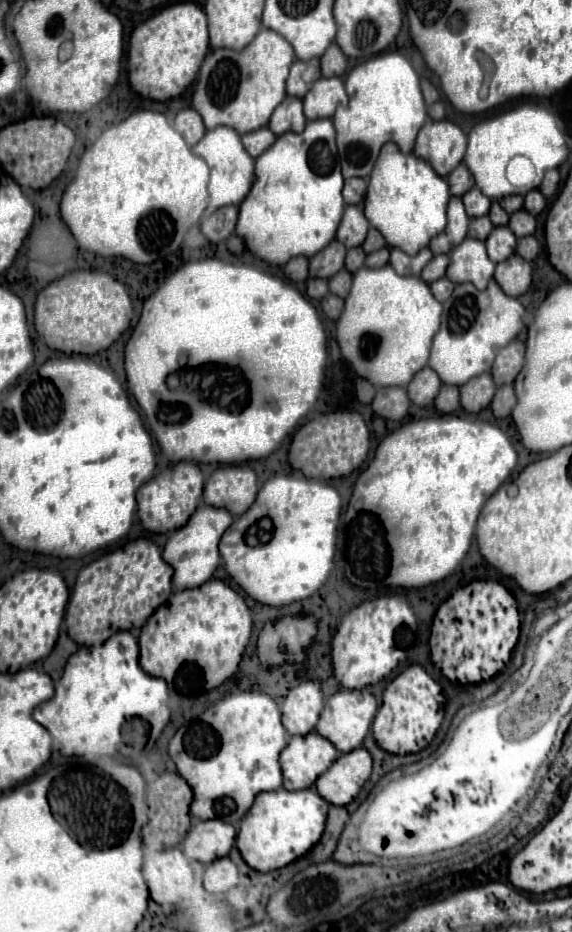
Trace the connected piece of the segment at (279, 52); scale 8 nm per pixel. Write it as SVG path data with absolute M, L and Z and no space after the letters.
M261 28L257 38L245 50L213 50L205 56L193 92L193 108L203 116L205 128L229 126L247 134L267 126L273 110L285 98L285 80L295 60L291 44L277 32Z

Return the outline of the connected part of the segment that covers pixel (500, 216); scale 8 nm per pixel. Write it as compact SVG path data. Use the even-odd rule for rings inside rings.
M493 200L493 206L489 210L489 220L493 222L493 226L505 226L509 222L509 214L499 206L497 200Z

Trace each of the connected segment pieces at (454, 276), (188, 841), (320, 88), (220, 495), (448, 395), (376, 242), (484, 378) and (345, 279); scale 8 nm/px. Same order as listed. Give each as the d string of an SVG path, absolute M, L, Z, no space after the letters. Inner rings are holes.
M465 238L465 242L461 242L449 252L449 258L451 262L447 266L445 278L455 284L473 282L477 290L485 290L485 286L493 278L495 262L489 260L485 244L477 242L475 238Z
M209 820L209 822L197 822L189 830L183 842L183 850L187 858L209 864L217 858L225 858L233 842L235 842L235 828L231 824Z
M319 78L303 98L303 112L307 120L333 118L333 110L347 102L341 78Z
M223 466L209 476L203 500L209 506L227 508L233 516L241 516L255 502L257 490L257 474L249 466Z
M441 386L439 396L435 398L435 408L443 414L451 414L459 408L459 388L457 386Z
M371 228L369 234L367 234L367 238L365 238L365 242L363 242L363 250L369 254L369 252L375 252L375 250L385 248L385 246L387 246L387 242L385 242L385 238L381 236L381 232L375 230L375 228Z
M481 374L481 378L473 378L473 382L461 386L461 406L465 412L477 414L491 404L493 394L495 384L491 374Z
M341 270L341 272L337 272L337 274L329 280L329 290L331 290L335 296L345 298L345 296L349 294L351 280L353 280L353 276L351 276L347 270Z

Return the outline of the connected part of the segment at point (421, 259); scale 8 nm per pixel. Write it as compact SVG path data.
M391 248L391 260L389 264L393 266L393 270L397 270L397 274L405 274L405 276L419 276L419 272L423 270L423 266L433 258L429 248L419 250L415 256L405 254L403 250Z

